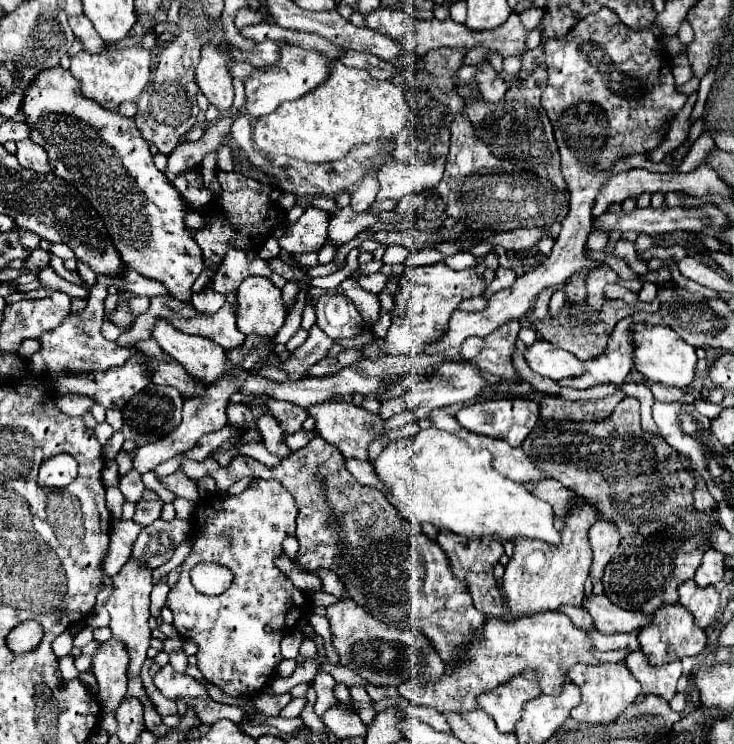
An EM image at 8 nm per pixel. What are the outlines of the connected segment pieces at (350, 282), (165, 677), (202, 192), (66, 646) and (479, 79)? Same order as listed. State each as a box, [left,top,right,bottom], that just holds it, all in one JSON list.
[[340,278,380,328],[154,664,210,700],[172,168,212,210],[52,626,80,658],[476,62,508,102]]

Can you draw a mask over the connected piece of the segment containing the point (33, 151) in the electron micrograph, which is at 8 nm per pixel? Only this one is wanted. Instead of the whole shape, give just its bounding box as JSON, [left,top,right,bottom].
[16,138,50,174]

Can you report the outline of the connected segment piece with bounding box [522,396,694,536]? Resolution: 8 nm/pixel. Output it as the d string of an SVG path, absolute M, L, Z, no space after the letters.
M626 396L608 418L598 422L540 420L524 440L522 450L536 464L536 468L550 474L550 478L560 480L566 488L588 498L596 506L600 520L618 522L622 536L632 532L652 534L654 530L662 530L662 526L670 526L670 522L674 522L674 508L692 504L694 478L682 468L680 458L664 438L652 436L640 428L640 402L632 396Z

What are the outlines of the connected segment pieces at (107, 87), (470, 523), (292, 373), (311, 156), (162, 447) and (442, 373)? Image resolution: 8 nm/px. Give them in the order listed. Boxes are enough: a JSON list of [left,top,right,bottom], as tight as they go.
[[70,46,152,110],[372,428,560,546],[278,324,334,380],[252,60,408,164],[134,382,234,474],[378,362,482,420]]

